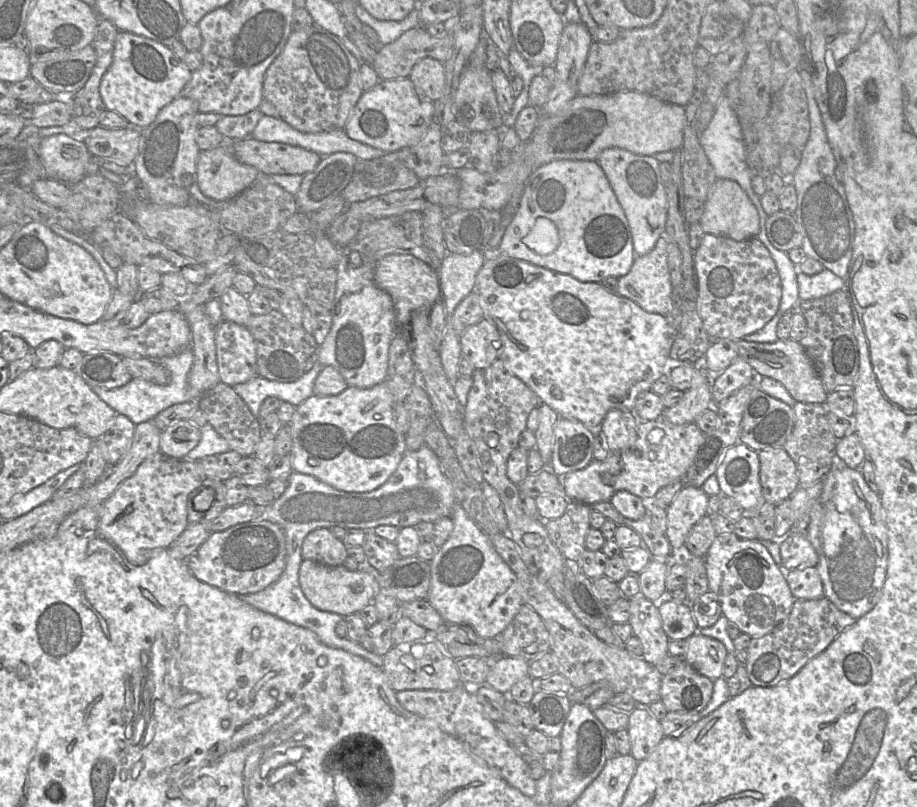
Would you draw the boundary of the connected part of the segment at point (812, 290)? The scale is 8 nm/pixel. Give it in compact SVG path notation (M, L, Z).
M825 268L815 275L806 275L798 270L797 282L800 301L821 298L845 288L845 279Z

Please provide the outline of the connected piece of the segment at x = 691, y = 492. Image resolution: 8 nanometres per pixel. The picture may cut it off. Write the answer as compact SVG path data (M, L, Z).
M685 485L667 507L666 537L672 548L683 546L692 527L708 515L708 498L702 488Z

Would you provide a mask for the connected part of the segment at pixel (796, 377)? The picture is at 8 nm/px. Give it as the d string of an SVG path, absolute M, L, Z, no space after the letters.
M744 339L732 341L736 341L738 355L753 368L757 376L769 377L781 383L796 402L818 405L826 403L828 393L799 342L792 339L778 339L773 343L748 342Z

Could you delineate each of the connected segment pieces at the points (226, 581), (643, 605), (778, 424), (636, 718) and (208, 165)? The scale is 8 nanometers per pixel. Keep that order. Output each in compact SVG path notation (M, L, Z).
M267 518L211 533L186 560L195 578L238 596L259 592L279 579L286 565L286 540L283 529Z
M642 595L629 598L630 617L628 623L632 627L643 647L643 659L655 666L668 653L670 639L663 630L662 620L657 604Z
M757 389L744 409L739 441L756 452L783 448L794 423L792 407Z
M642 705L629 713L627 731L631 744L630 754L638 762L647 759L665 737L660 720L647 706Z
M226 141L216 148L200 152L196 167L196 183L206 197L216 201L226 201L250 187L260 174L254 166L239 162L233 155L231 141Z

